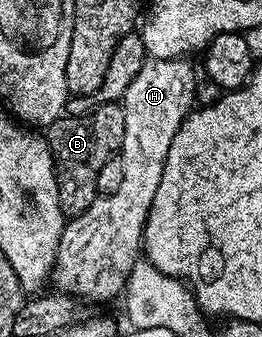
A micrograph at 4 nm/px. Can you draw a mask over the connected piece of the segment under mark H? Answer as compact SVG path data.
M148 57L138 70L138 75L126 89L122 98L124 132L118 152L118 157L122 161L122 181L118 184L118 189L114 189L114 193L97 194L96 200L92 202L90 209L86 209L86 213L71 216L65 222L56 250L56 263L52 266L50 276L51 282L53 284L56 282L57 292L75 295L85 301L112 299L115 295L117 298L128 284L130 273L142 251L144 227L148 224L154 193L158 193L158 185L162 181L162 169L166 165L170 145L195 104L195 85L198 75L192 72L188 62L189 60L184 57L179 59Z

